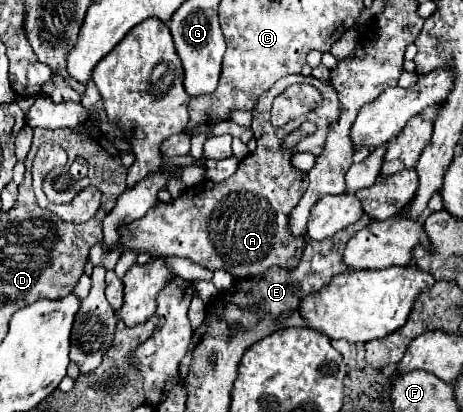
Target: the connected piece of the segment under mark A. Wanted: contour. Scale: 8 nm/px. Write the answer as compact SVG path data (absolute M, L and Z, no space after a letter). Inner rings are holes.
M285 76L277 80L251 110L253 122L251 128L257 136L257 150L239 162L233 178L225 182L203 180L193 188L187 188L171 204L157 204L143 218L121 228L119 244L123 250L137 250L141 254L157 256L181 256L209 270L227 270L235 278L247 278L263 274L269 266L277 264L281 268L293 268L299 264L301 254L307 246L303 236L293 236L289 232L289 214L301 200L307 190L307 176L291 166L293 152L323 150L329 124L337 120L341 108L337 102L337 92L331 84L323 84L313 76ZM308 83L316 86L323 102L309 112L309 120L317 124L317 132L305 136L291 150L283 148L283 138L301 126L301 122L287 122L283 128L273 128L269 124L269 110L275 100L287 86Z

